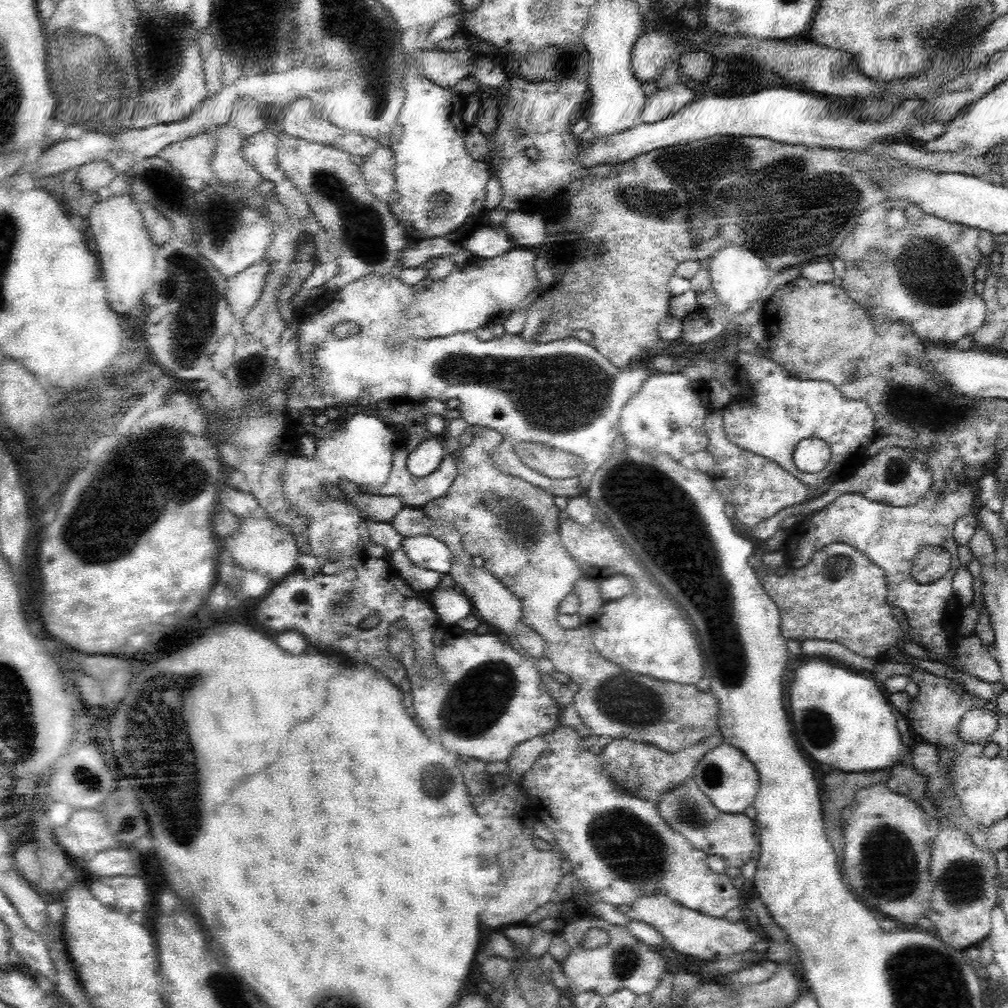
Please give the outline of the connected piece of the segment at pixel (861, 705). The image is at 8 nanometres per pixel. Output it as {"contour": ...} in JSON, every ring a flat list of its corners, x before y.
{"contour":[[810,660,802,664,790,686,790,716,794,724,794,736,802,750,822,764,836,766,844,772,868,772,868,770,890,770,902,758,902,734,898,730,896,710,892,708,888,696,882,692,880,682,874,676,862,676,848,672,844,668,832,666,828,662]]}

